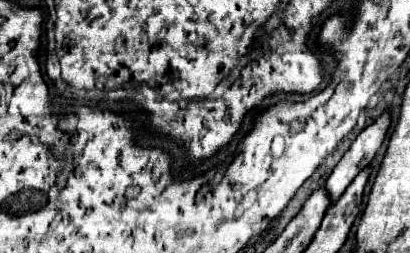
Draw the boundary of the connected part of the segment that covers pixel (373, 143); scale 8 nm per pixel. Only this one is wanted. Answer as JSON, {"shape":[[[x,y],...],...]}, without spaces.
{"shape":[[[383,113],[373,125],[365,127],[357,139],[353,141],[353,145],[349,147],[349,151],[341,157],[341,161],[337,163],[337,167],[333,169],[333,173],[329,175],[327,183],[325,183],[325,191],[331,199],[331,203],[335,203],[343,191],[351,185],[351,181],[371,163],[371,159],[375,157],[375,153],[379,151],[383,137],[387,133],[391,119],[387,113]]]}

